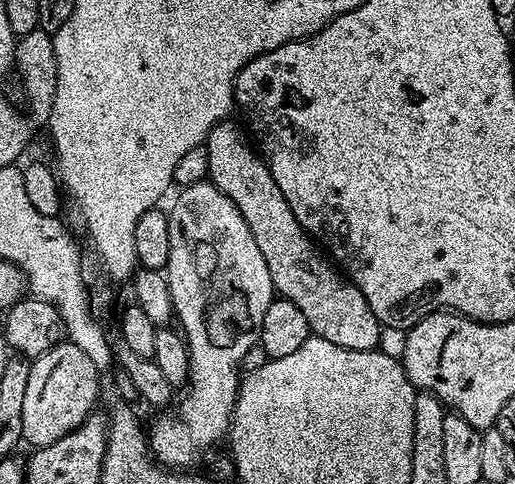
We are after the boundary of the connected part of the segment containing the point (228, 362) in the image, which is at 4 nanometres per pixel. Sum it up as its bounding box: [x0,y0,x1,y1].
[167,179,275,385]

